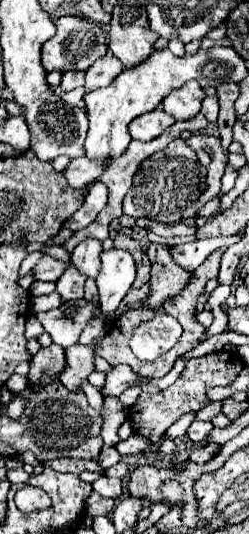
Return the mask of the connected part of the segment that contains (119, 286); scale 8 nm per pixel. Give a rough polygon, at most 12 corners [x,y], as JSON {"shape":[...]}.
{"shape":[[103,250],[97,274],[105,314],[113,314],[135,282],[127,250]]}

